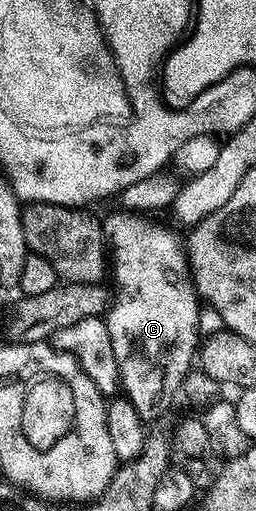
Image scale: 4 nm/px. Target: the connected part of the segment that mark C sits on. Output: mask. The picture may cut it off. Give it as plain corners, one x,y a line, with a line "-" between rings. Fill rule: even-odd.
114,210
108,217
103,217
102,227
107,240
110,245
110,272
116,275
116,284
120,287
120,293
116,296
116,302
107,309
106,319
108,321
108,329
110,330
110,343
114,346
114,358
118,358
118,374
120,375
120,387
123,395
127,396
128,401
134,406
134,410
140,415
140,419
144,422
156,420
168,407
172,404
172,399
178,396
181,391
181,384
186,378
188,372
194,368
194,357
198,352
198,342
196,340
200,336
199,332
199,316
202,307
201,301
198,299
195,289
190,281
190,274
188,271
188,260
186,257
186,248
178,237
170,232
164,230
153,230
151,224
148,222
149,217
144,214
137,214
134,212
122,212

